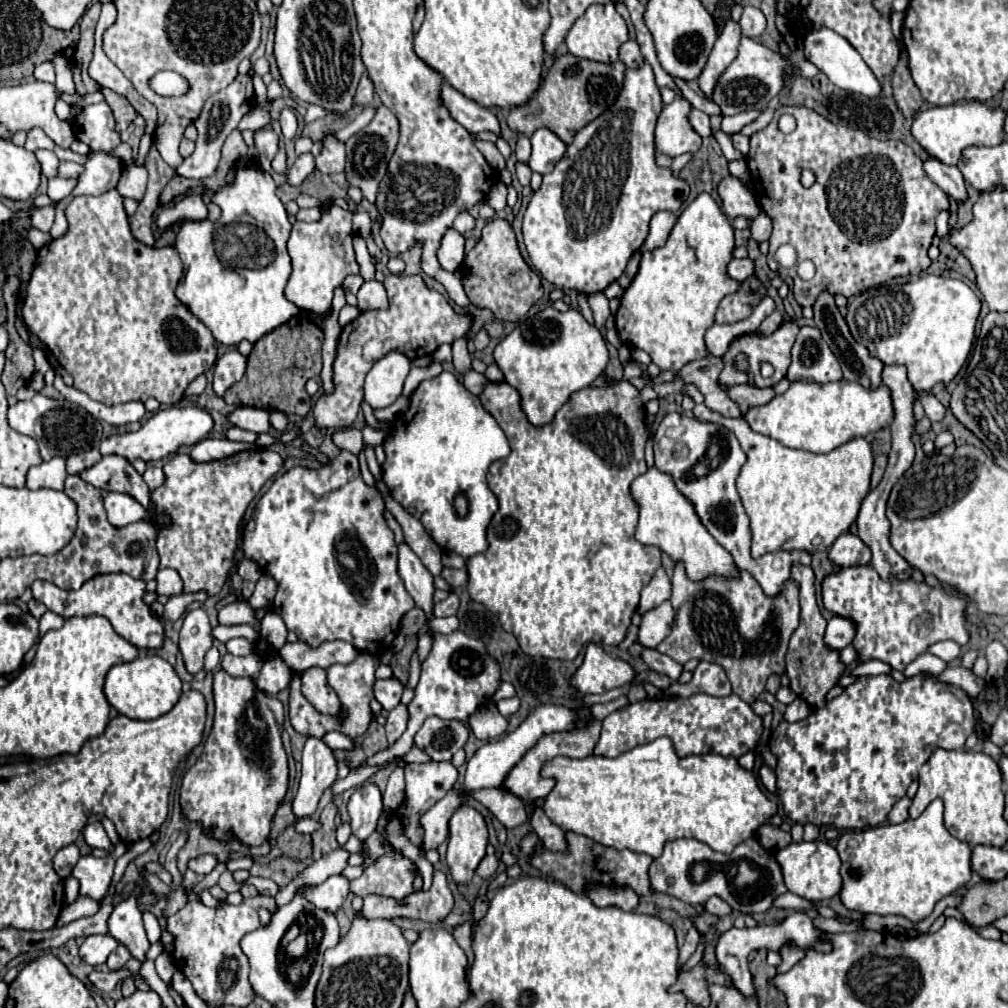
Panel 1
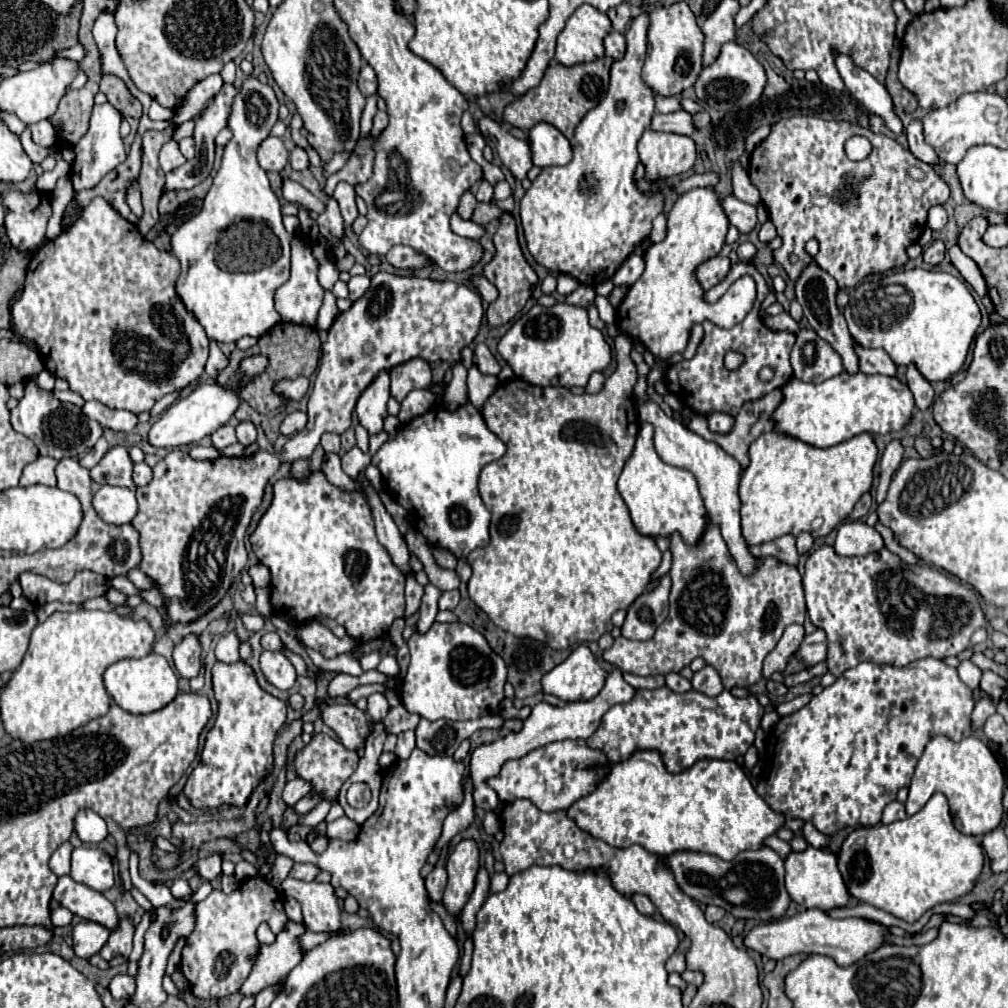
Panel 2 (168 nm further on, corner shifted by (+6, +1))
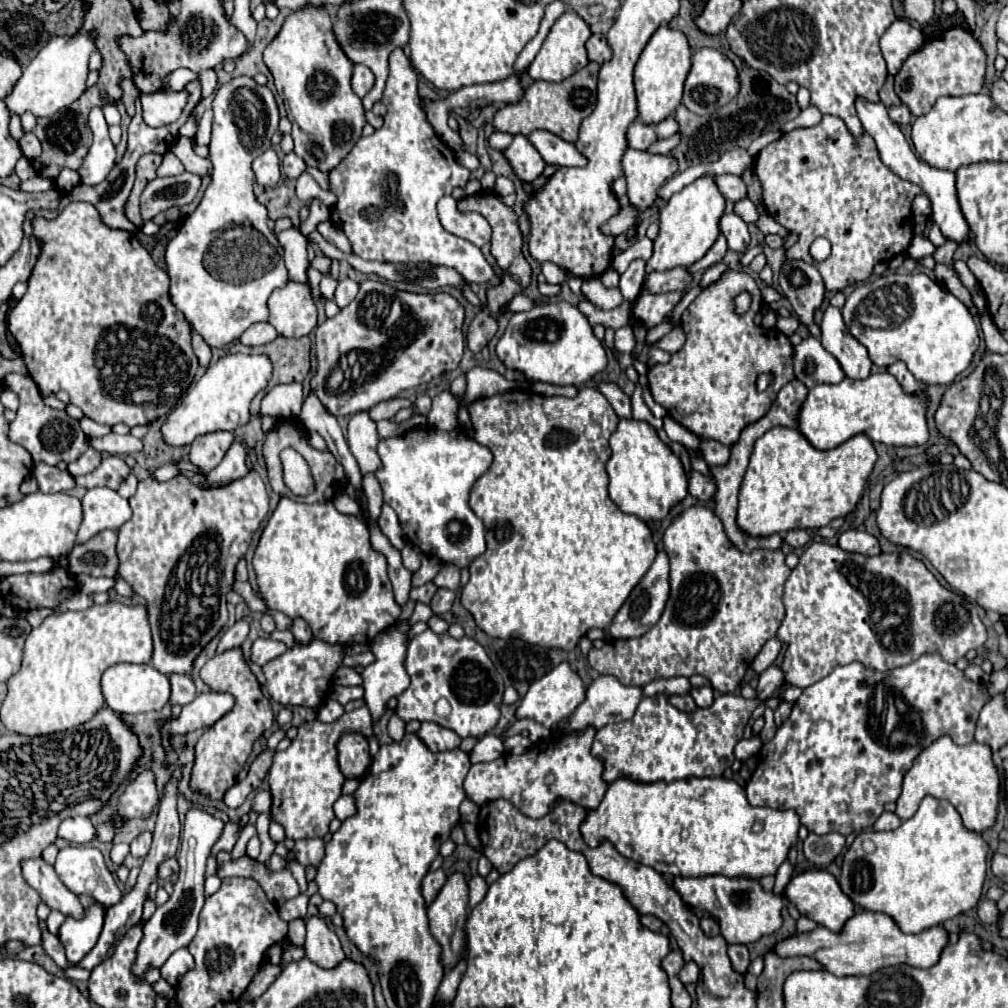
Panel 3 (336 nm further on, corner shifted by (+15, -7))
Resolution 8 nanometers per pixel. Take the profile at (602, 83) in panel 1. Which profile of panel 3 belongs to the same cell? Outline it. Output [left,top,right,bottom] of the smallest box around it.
[493,62,599,142]

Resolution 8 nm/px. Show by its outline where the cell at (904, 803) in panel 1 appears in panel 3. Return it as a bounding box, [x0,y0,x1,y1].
[873,812,901,830]

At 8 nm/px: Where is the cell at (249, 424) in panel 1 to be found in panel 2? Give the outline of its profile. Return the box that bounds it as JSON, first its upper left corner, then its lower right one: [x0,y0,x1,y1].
[236,422,256,446]

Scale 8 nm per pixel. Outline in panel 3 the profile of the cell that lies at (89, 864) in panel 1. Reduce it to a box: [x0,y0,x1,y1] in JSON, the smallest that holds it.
[55,846,123,906]

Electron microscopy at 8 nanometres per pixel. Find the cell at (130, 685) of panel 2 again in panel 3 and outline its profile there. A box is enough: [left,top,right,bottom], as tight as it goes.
[101,664,169,714]

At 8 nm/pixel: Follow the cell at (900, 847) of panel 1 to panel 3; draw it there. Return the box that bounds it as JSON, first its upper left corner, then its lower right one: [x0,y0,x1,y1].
[839,796,985,934]

